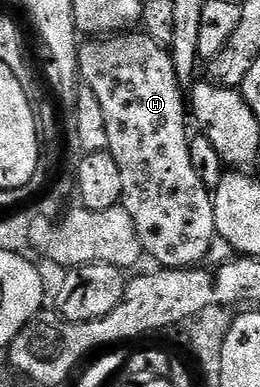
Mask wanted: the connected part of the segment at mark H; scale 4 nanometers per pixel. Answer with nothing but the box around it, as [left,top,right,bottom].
[79,33,218,269]

